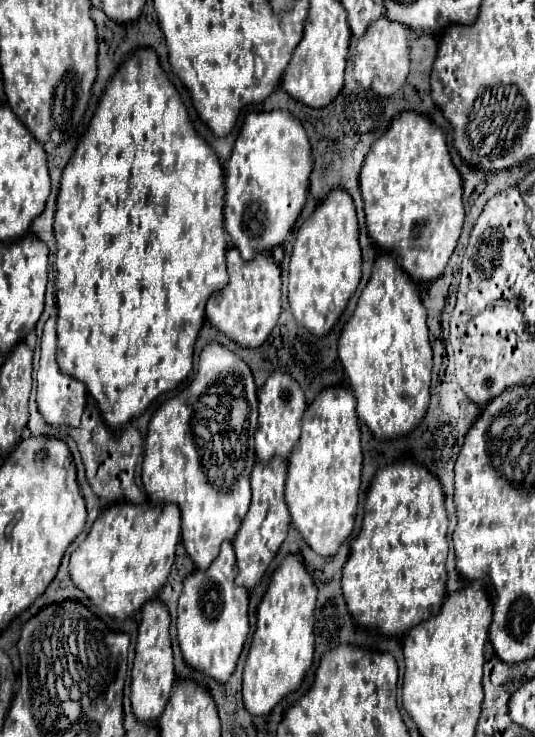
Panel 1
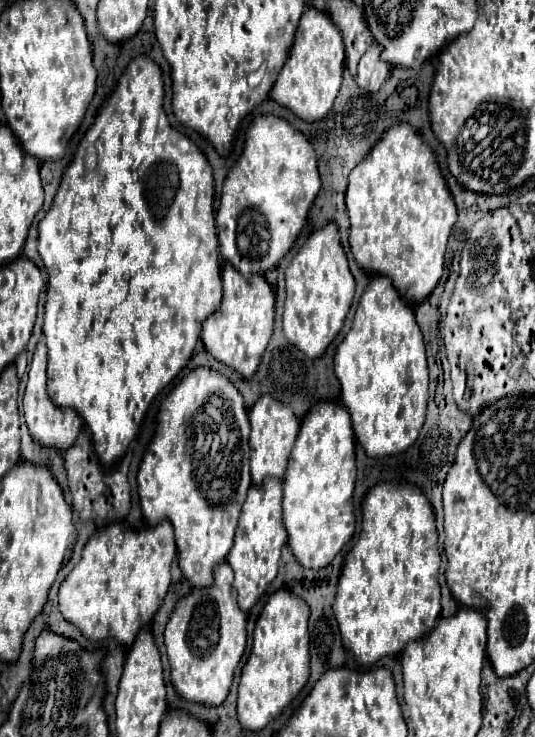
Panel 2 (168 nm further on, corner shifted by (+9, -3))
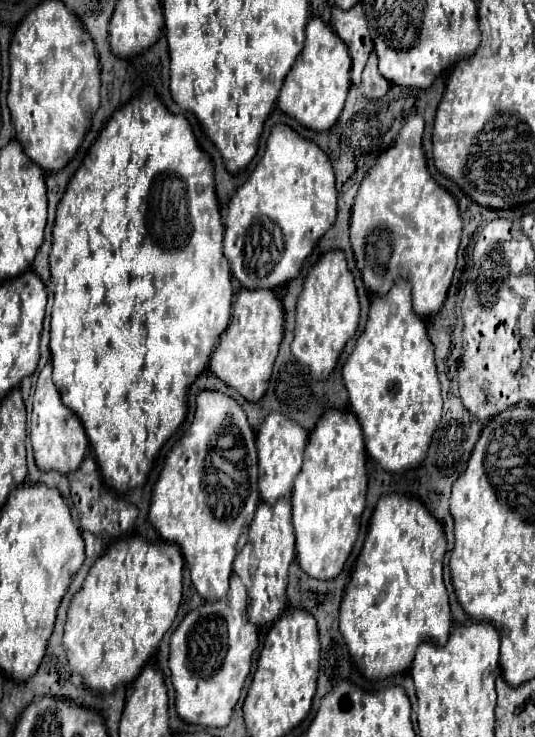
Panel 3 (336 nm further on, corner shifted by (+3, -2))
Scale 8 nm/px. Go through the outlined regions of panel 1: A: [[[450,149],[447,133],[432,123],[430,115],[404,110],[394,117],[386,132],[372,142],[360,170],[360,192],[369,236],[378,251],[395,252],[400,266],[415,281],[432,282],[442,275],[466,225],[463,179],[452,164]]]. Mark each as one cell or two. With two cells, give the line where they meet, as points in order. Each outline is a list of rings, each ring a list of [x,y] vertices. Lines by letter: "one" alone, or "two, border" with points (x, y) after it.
A: one

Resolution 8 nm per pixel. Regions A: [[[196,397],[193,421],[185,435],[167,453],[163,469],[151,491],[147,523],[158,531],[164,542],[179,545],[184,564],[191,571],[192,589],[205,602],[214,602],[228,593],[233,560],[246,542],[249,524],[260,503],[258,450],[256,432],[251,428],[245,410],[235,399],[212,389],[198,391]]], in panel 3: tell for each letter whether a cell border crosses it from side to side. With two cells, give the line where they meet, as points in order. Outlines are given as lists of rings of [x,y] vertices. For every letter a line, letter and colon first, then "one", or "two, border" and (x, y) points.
A: one

